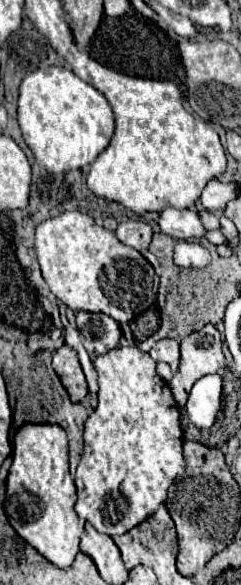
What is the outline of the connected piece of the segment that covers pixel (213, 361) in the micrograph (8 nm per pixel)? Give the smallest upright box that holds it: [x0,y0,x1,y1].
[167,325,225,409]

